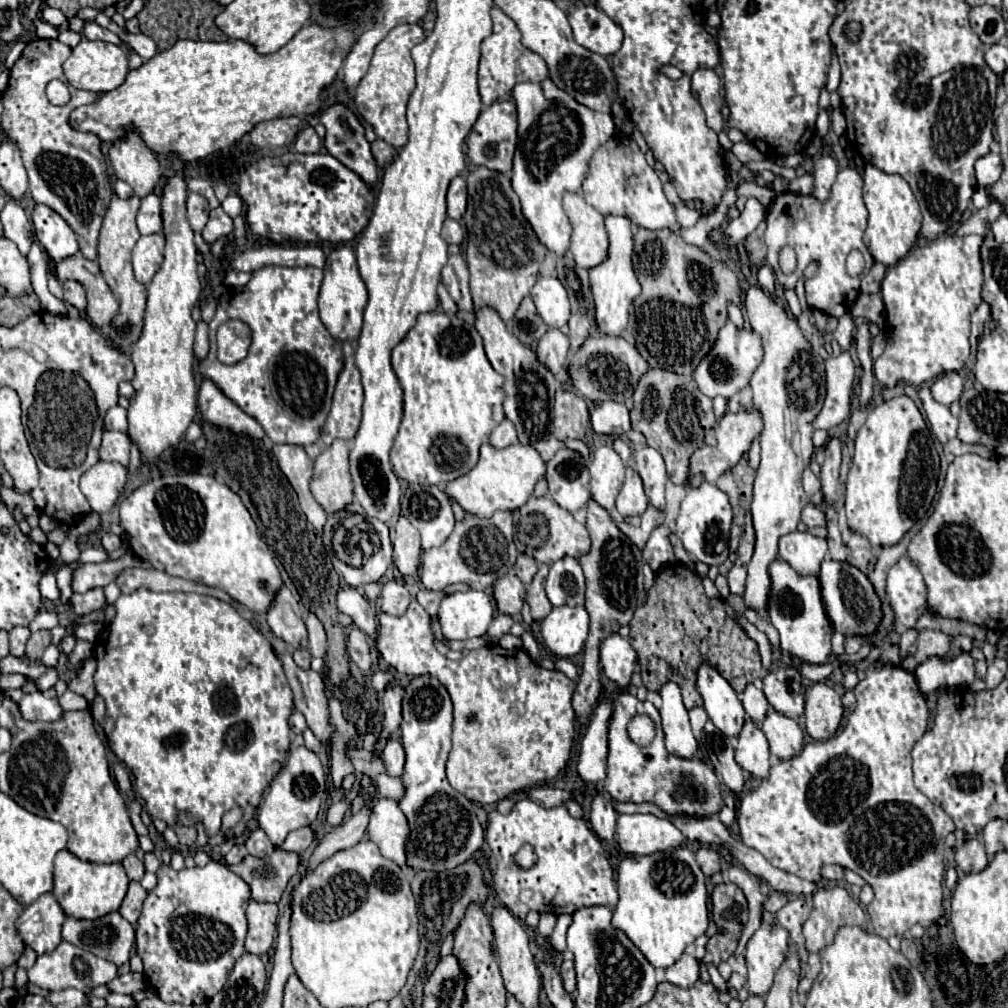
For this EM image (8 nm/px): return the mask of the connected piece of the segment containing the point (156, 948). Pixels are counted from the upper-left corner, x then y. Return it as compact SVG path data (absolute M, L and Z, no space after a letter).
M220 862L178 872L162 864L156 876L158 886L144 900L136 926L136 952L144 962L144 976L164 1002L208 1002L222 990L234 962L244 954L244 910L250 902L250 888Z

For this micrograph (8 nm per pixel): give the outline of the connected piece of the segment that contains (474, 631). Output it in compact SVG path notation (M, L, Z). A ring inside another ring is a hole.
M480 590L454 592L440 602L438 620L448 640L484 636L492 622L492 602Z

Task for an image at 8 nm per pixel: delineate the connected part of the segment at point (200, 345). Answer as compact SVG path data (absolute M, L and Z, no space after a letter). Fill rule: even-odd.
M200 322L196 326L194 356L196 356L196 360L204 360L208 356L208 326L206 326L206 322Z

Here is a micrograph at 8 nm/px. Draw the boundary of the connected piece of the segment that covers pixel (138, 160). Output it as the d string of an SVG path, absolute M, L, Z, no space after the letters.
M128 134L108 150L116 178L132 186L138 198L148 196L160 182L162 170L156 154L144 146L138 134Z

